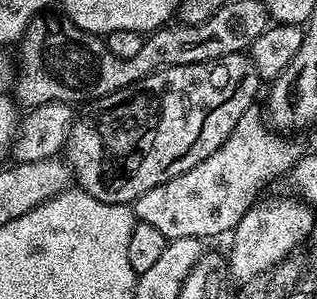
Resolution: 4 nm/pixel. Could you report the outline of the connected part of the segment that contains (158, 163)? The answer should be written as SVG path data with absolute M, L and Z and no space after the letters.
M229 53L215 61L158 69L128 87L99 96L93 102L95 105L75 120L66 140L64 160L70 166L77 188L92 195L92 199L100 199L100 203L130 205L144 191L152 191L152 187L184 175L184 171L208 159L232 135L232 127L240 123L240 115L255 104L258 85L260 78L249 56Z

